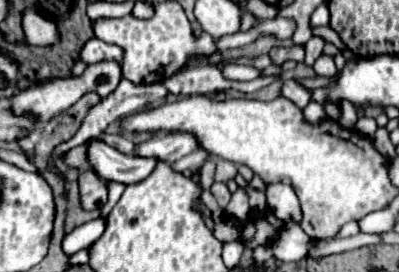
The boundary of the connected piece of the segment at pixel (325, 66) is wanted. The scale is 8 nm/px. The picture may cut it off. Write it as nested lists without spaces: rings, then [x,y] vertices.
[[[322,54],[316,64],[314,64],[314,70],[318,76],[334,76],[338,70],[336,70],[336,64],[334,64],[334,58],[332,56],[326,56]]]

